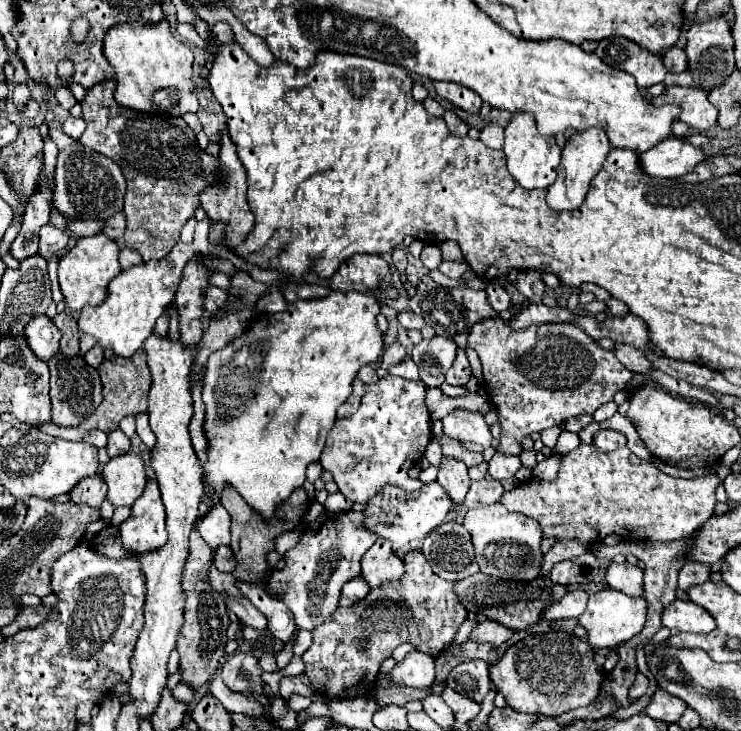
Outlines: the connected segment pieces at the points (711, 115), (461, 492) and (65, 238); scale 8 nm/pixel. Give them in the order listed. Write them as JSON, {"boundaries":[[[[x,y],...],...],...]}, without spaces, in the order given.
{"boundaries":[[[[668,87],[666,99],[682,107],[680,119],[688,123],[692,129],[706,131],[718,119],[718,109],[708,101],[708,93],[704,89],[694,87]]],[[[442,455],[440,465],[438,465],[438,483],[448,491],[450,499],[454,505],[462,503],[462,499],[468,493],[470,487],[470,477],[468,477],[468,467],[460,459],[452,459]]],[[[46,223],[40,227],[40,255],[44,259],[50,259],[54,255],[54,251],[62,249],[68,245],[70,241],[70,231],[56,227],[54,223]]]]}

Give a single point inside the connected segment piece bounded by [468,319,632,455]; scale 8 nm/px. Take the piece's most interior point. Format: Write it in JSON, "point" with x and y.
{"point":[537,377]}

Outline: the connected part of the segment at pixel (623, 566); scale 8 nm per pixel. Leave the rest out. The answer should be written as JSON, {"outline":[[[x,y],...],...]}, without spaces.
{"outline":[[[610,563],[606,571],[606,581],[612,589],[624,591],[630,597],[642,597],[644,583],[642,583],[642,569],[630,563]]]}

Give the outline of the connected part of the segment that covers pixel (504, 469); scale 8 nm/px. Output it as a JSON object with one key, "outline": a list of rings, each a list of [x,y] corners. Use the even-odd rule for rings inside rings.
{"outline":[[[496,453],[492,457],[492,461],[488,463],[488,473],[494,477],[494,479],[508,479],[508,477],[514,477],[514,473],[520,469],[520,457],[504,457],[500,453]]]}

